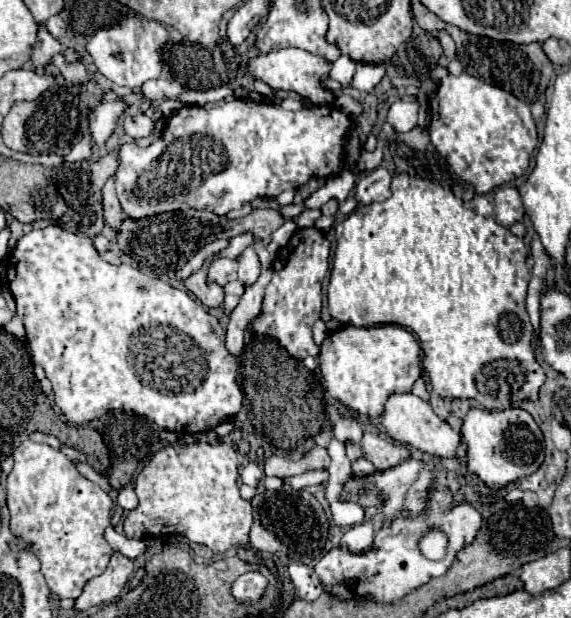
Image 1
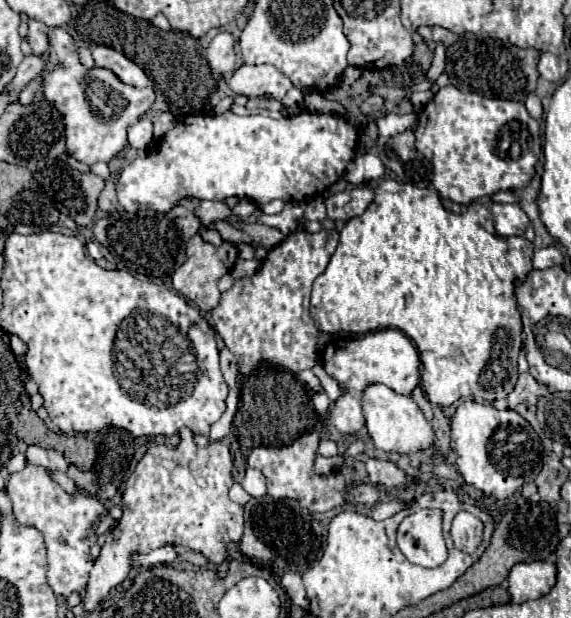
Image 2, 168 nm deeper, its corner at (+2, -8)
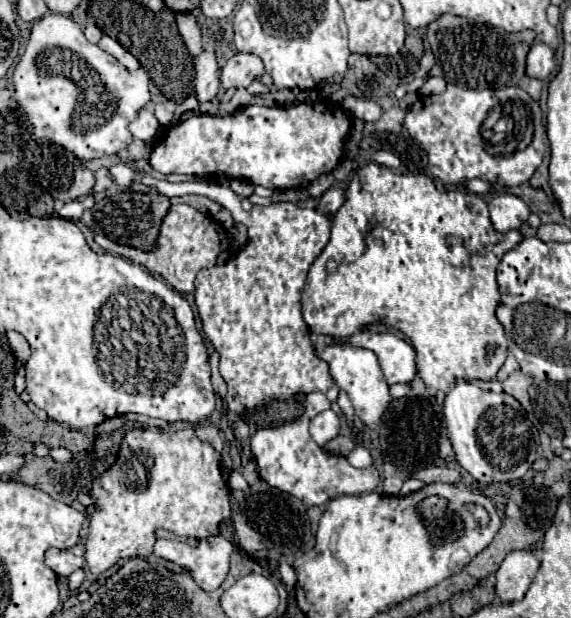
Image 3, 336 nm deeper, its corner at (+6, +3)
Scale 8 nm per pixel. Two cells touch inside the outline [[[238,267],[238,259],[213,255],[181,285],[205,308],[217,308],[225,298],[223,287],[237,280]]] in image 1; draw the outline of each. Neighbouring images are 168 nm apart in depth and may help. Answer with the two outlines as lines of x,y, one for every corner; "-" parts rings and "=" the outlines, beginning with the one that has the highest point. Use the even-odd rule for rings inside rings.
213,255
206,259
204,267
200,268
198,272
191,274
191,276
181,284
182,287
184,287
194,299
199,301
201,305
205,306
205,308
220,307
225,298
225,290
223,287
220,287
219,284
209,283
209,281
206,280
209,263
214,257
216,256
=
216,255
209,263
206,280
209,283
224,287
226,284
237,280
238,267
238,259

